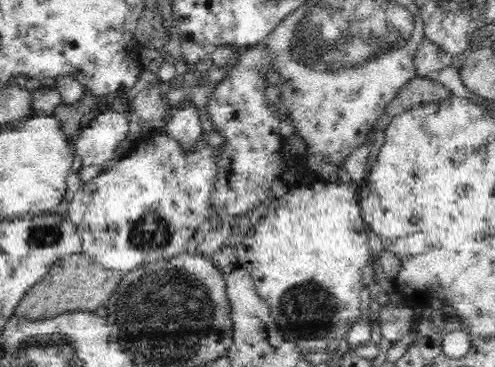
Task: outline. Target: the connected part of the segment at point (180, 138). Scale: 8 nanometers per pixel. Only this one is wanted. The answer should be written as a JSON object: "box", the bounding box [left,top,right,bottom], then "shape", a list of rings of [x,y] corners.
{"box":[167,101,202,153],"shape":[[[189,101],[178,110],[173,111],[167,124],[168,136],[174,137],[180,147],[187,153],[194,148],[195,142],[202,136],[198,119],[200,109]]]}

